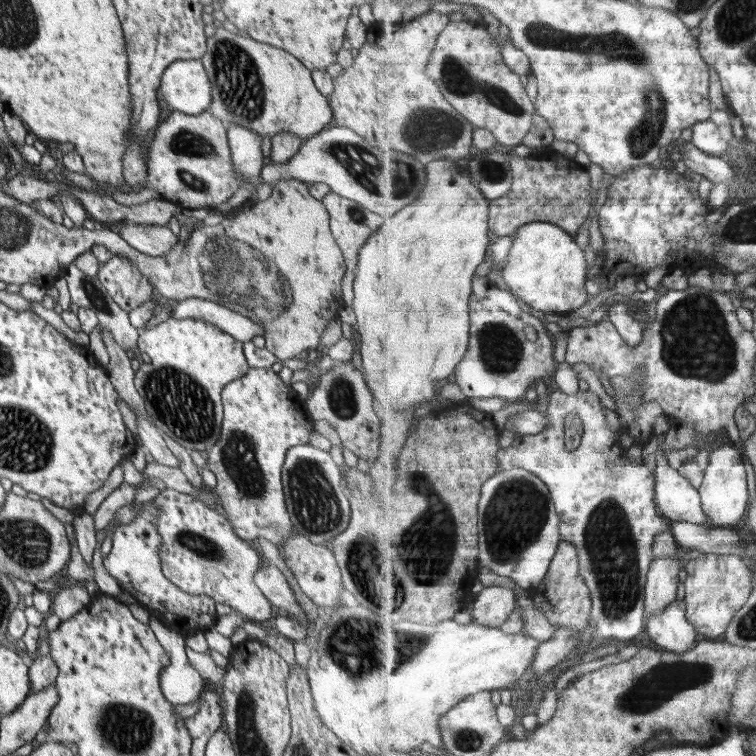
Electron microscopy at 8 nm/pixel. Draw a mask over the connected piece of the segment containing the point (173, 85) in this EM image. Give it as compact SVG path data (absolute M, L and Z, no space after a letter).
M175 60L166 70L161 78L161 85L158 88L160 98L164 104L178 112L196 116L210 109L212 105L212 84L208 80L208 73L204 70L200 60Z

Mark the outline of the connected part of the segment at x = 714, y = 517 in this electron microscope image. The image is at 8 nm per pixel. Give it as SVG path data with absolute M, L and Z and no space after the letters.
M736 444L717 447L711 456L711 465L707 470L704 486L701 488L704 508L707 510L713 526L738 524L750 512L752 492L748 480L748 468L742 459L742 451Z

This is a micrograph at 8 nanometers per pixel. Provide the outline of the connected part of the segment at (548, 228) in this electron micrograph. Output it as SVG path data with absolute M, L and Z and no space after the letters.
M536 221L521 226L515 234L515 243L503 278L526 306L536 313L570 314L593 300L588 292L588 258L575 235L553 222Z

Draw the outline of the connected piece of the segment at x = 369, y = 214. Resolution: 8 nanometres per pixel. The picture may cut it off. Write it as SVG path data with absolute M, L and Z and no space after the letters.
M332 192L322 200L328 211L330 228L338 246L343 252L346 266L354 271L357 267L360 248L368 237L378 230L381 222L379 214L364 208L356 201L345 199Z

